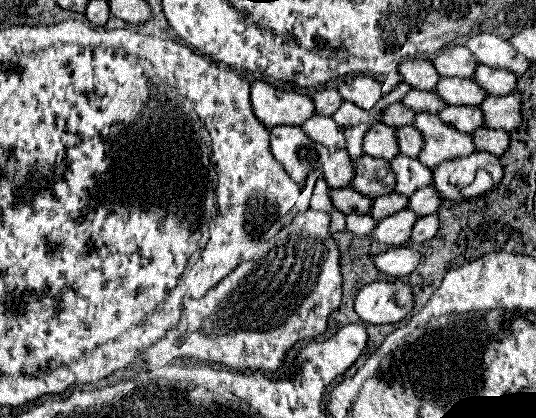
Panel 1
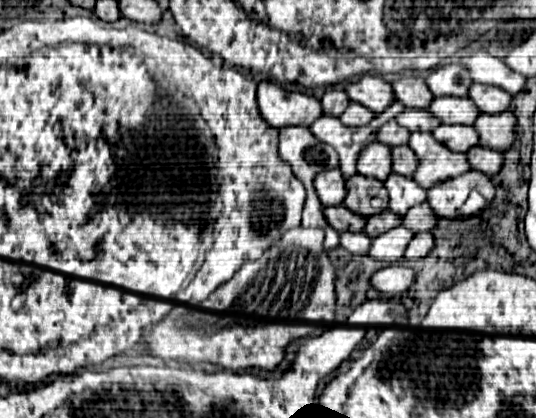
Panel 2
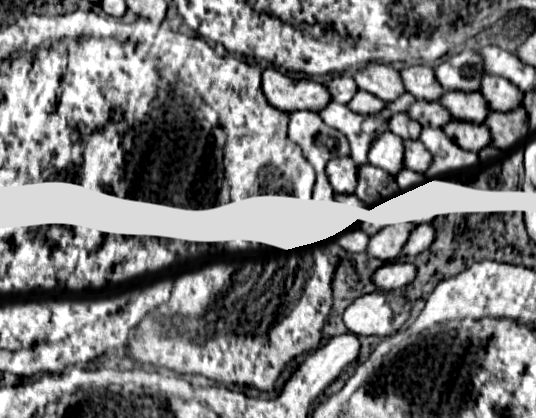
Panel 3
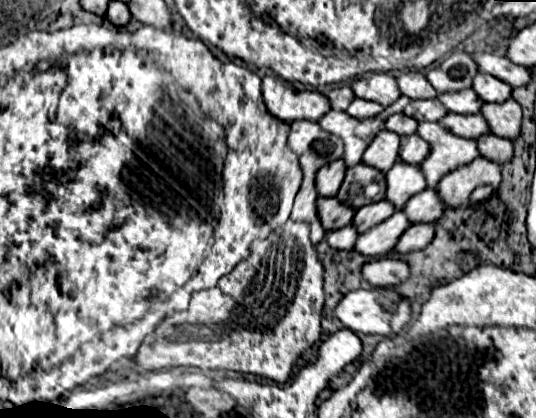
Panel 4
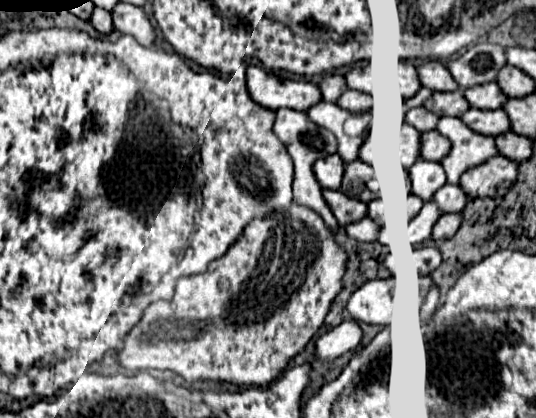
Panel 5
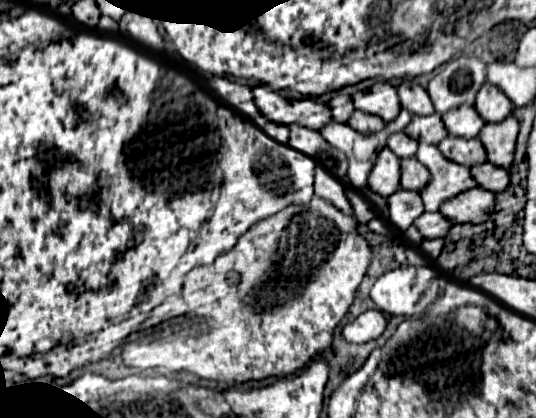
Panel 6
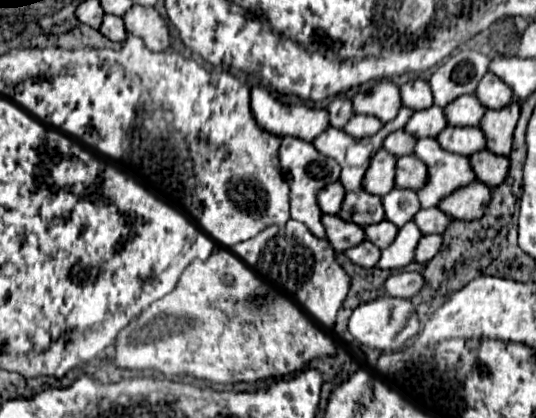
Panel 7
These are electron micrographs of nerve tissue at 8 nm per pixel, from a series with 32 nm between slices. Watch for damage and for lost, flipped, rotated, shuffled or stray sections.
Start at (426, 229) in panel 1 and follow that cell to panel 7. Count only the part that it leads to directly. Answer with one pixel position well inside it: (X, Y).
(430, 246)

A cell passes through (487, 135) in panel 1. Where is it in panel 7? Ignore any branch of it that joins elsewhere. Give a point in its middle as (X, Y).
(491, 170)

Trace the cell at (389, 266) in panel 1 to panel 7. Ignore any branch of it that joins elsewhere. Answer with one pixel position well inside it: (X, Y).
(402, 285)

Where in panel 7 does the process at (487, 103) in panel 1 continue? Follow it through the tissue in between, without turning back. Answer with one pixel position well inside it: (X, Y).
(500, 128)

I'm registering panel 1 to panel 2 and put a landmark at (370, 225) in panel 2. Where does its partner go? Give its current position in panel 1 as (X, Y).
(379, 208)

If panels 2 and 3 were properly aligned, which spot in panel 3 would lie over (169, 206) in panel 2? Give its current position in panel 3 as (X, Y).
(178, 199)

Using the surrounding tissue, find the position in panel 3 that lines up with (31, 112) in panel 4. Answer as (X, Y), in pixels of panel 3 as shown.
(33, 102)

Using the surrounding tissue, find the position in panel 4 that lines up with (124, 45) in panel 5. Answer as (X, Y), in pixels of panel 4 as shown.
(145, 37)

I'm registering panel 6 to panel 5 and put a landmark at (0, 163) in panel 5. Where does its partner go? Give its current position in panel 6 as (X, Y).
(14, 140)

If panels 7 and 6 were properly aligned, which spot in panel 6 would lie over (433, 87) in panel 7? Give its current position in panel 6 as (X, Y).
(433, 94)

